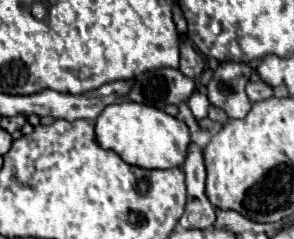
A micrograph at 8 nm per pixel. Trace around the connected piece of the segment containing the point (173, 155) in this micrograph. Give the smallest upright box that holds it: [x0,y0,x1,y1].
[94,101,190,169]

